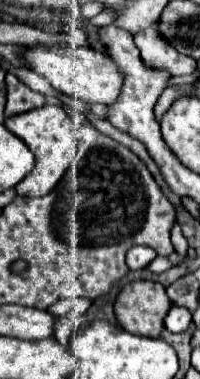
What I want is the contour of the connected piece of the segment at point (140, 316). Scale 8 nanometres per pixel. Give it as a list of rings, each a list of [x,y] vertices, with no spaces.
[[[133,280],[115,298],[115,316],[123,330],[159,338],[163,330],[163,318],[171,308],[171,300],[165,294],[165,288],[159,282],[151,280]]]

